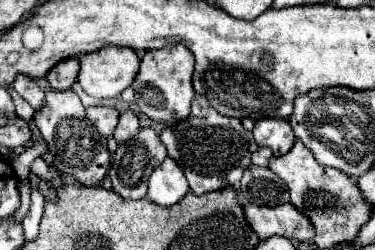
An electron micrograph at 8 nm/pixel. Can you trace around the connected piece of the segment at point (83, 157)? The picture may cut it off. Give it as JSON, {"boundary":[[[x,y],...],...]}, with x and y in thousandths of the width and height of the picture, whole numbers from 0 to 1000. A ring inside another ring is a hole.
{"boundary":[[[133,356],[133,364],[123,364],[112,436],[91,452],[91,492],[133,588],[133,612],[144,628],[144,668],[165,700],[192,700],[224,748],[267,740],[267,724],[288,692],[293,612],[288,612],[283,580],[267,572],[272,548],[261,540],[251,500],[240,500],[240,484],[229,484],[224,420],[192,356],[176,356],[176,364]],[[160,500],[165,500],[165,516],[160,516]]]}

